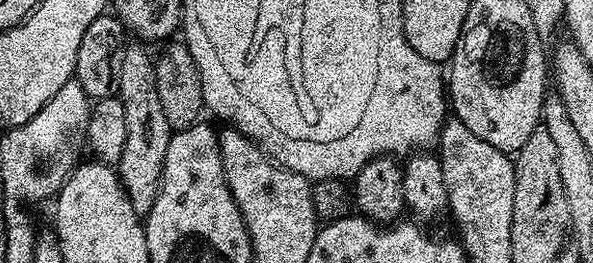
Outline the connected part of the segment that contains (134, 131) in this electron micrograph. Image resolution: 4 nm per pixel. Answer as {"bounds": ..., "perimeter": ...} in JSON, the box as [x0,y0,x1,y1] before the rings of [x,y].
{"bounds":[117,41,173,217],"perimeter":[[[131,41],[124,46],[117,92],[121,105],[125,105],[125,153],[121,153],[117,174],[129,197],[129,205],[133,205],[140,217],[146,216],[147,211],[153,209],[153,201],[157,201],[165,153],[173,134],[169,121],[165,121],[165,109],[161,109],[152,52],[147,52],[143,47],[146,46],[139,41]]]}

